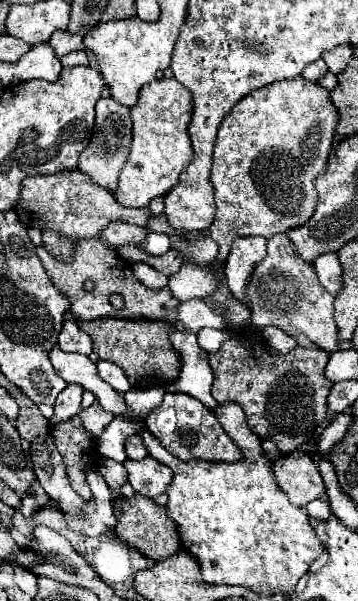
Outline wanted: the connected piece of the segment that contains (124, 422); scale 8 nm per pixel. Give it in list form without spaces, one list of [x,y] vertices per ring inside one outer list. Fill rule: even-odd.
[[[126,413],[122,417],[114,417],[97,442],[97,449],[101,456],[120,461],[120,463],[124,463],[128,459],[126,449],[124,449],[124,441],[130,435],[134,435],[132,431],[136,429],[136,425],[132,425],[132,423],[134,423],[132,413],[130,415]]]

